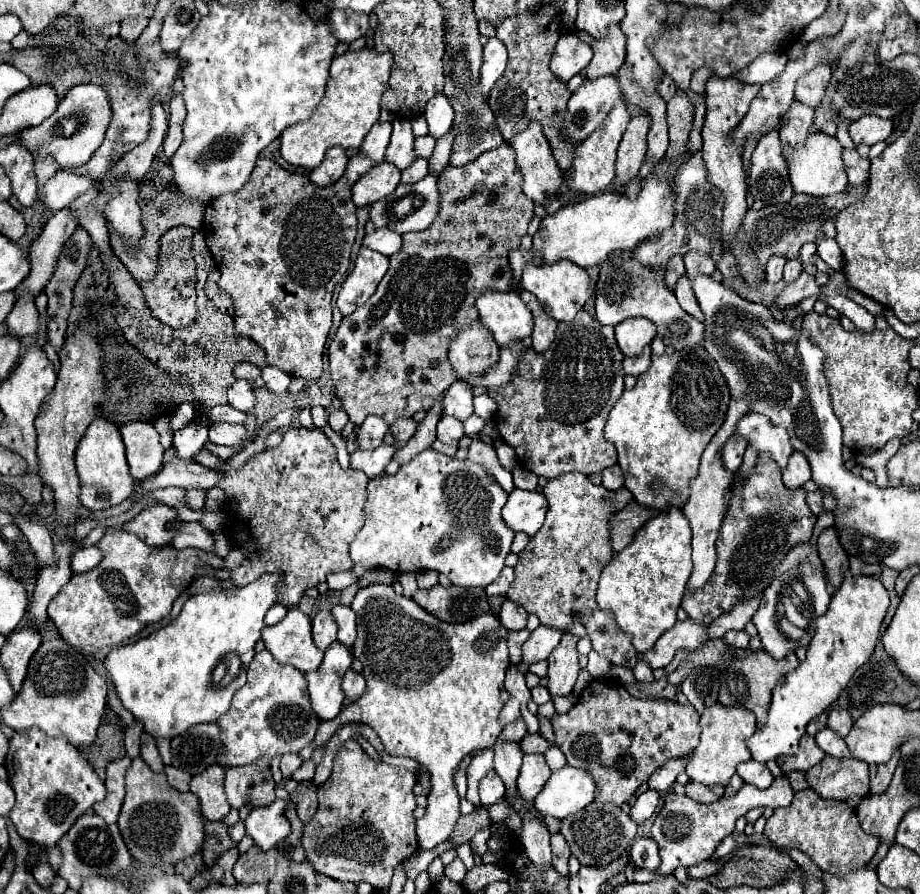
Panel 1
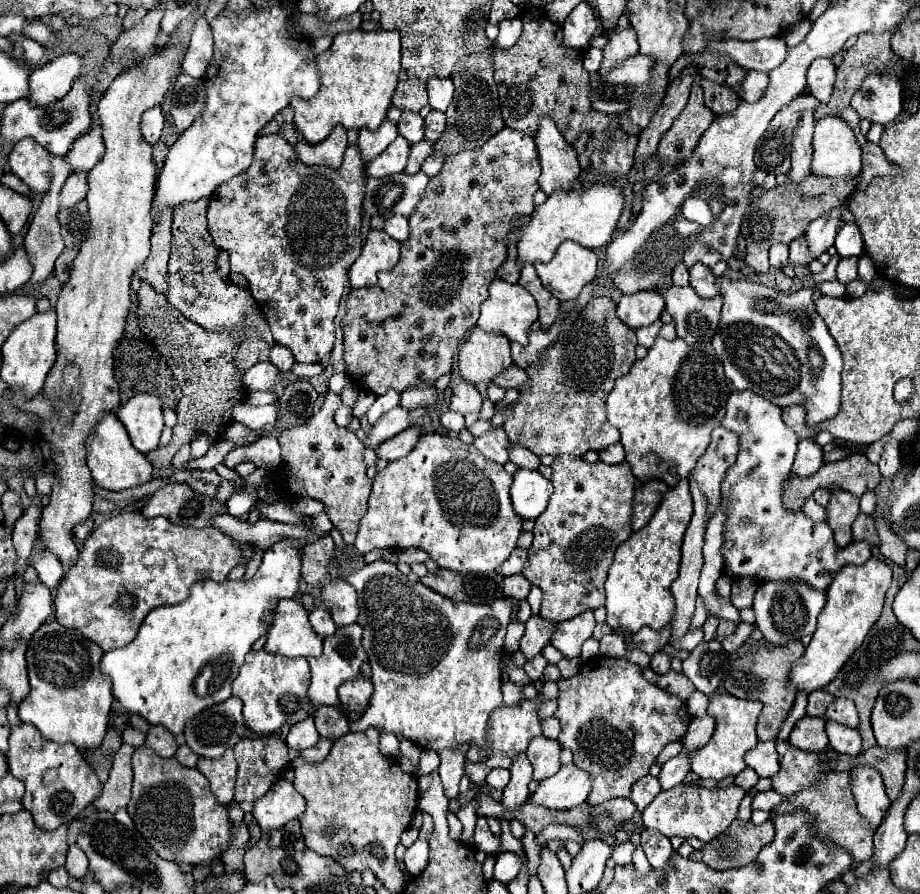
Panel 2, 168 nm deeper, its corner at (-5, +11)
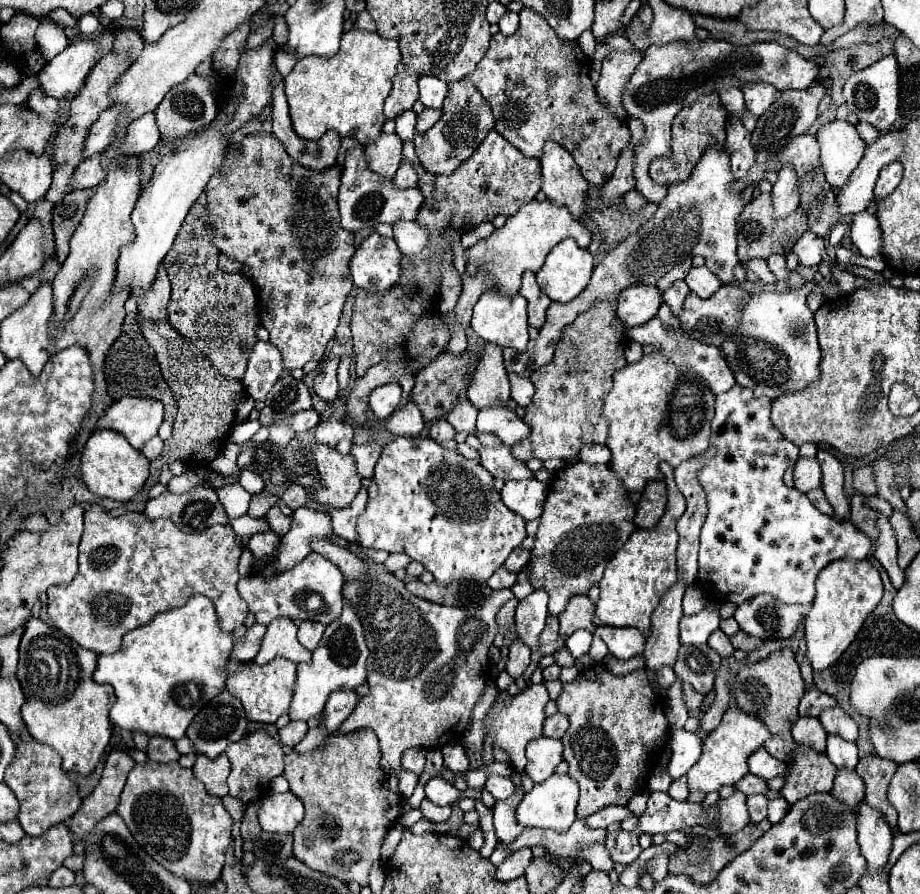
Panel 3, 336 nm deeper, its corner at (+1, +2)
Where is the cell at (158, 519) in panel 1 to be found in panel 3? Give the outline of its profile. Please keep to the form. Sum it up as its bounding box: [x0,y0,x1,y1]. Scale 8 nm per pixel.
[146,487,230,533]

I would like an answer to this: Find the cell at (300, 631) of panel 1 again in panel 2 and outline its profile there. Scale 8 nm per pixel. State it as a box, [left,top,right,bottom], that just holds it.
[264,600,322,658]

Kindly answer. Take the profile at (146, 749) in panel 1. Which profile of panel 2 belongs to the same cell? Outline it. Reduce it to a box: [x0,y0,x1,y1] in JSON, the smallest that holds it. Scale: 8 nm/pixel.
[146,726,178,758]

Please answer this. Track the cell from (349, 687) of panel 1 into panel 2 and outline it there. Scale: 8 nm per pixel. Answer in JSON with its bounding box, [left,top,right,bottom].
[338,674,372,712]

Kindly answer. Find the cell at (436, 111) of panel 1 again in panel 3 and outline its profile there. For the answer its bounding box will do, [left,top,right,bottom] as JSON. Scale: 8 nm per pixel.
[420,75,448,109]

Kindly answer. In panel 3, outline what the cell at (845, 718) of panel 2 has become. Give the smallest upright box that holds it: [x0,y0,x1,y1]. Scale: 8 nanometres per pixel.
[820,707,858,741]

